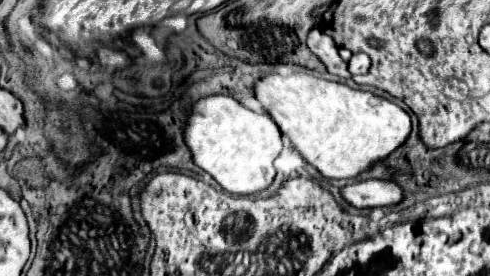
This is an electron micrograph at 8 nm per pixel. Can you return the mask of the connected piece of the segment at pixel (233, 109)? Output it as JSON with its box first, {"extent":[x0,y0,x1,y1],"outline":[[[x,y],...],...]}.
{"extent":[184,95,282,195],"outline":[[[208,95],[188,111],[184,143],[192,153],[192,161],[212,175],[222,189],[234,195],[252,195],[266,189],[274,179],[272,161],[282,151],[282,133],[266,113],[254,113],[230,95]]]}

